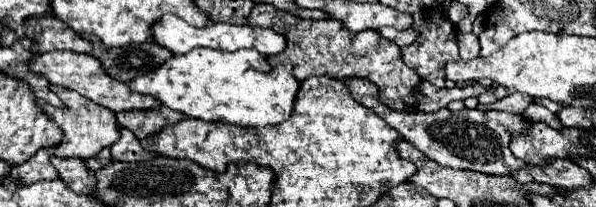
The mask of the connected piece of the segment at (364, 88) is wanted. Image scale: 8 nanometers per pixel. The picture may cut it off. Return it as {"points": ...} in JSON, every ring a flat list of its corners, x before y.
{"points":[[345,79,343,83,349,87,349,93,353,95,353,99,357,99,357,103,375,111,405,141,409,141,413,147,423,151,427,159,439,165,479,171,487,175,511,175,515,169,523,165,509,149,511,133,515,131,527,133,527,123,523,115,499,113,499,111,483,113,479,109,467,109,467,107,457,113,449,109,439,109,435,113,421,113,421,111,407,111,407,109,397,111,377,101,377,87,373,87,373,83,365,79]]}

